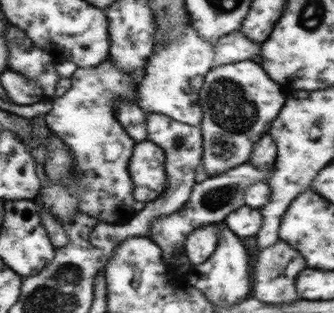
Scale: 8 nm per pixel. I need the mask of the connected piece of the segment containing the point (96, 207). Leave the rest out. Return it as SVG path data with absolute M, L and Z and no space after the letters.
M104 59L96 67L82 67L71 75L71 87L62 97L53 98L52 109L46 114L46 126L59 135L59 139L74 155L76 168L72 170L74 184L62 184L47 180L42 188L42 207L61 224L76 221L76 213L84 213L106 226L123 224L136 213L134 209L134 182L128 172L128 163L132 157L136 143L126 130L118 123L114 104L118 98L128 98L134 104L138 81L134 75L124 73L120 67L112 63L112 59Z

